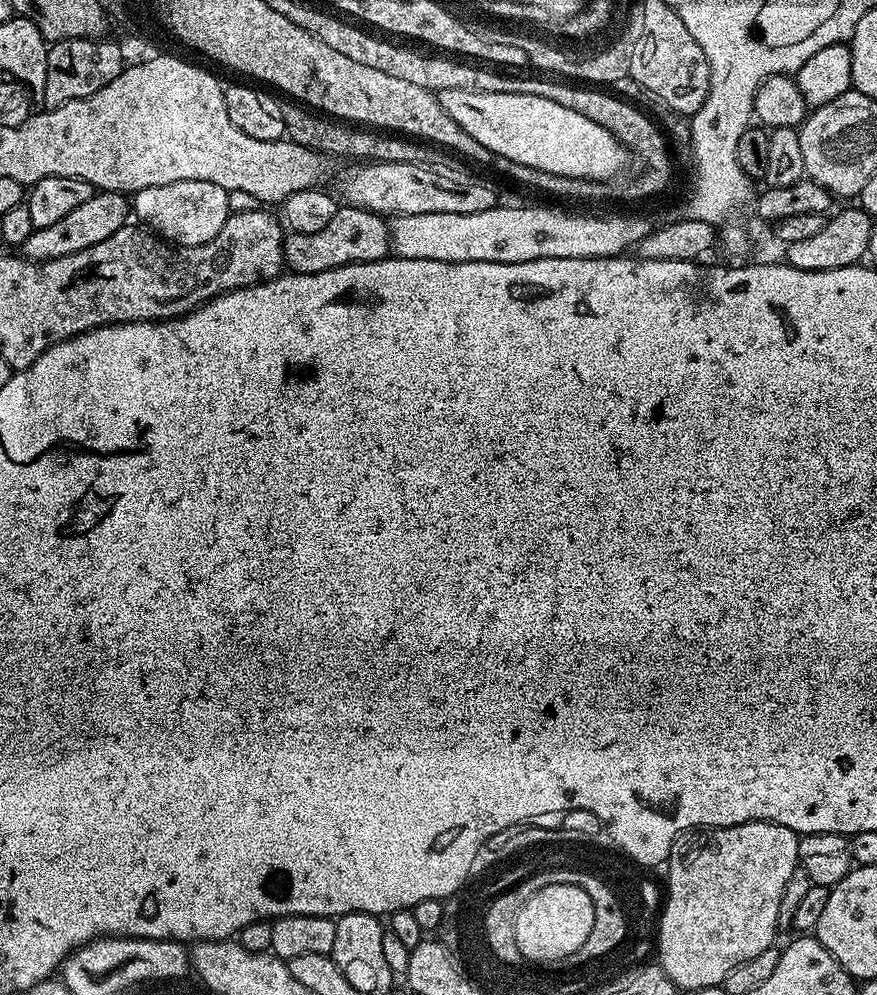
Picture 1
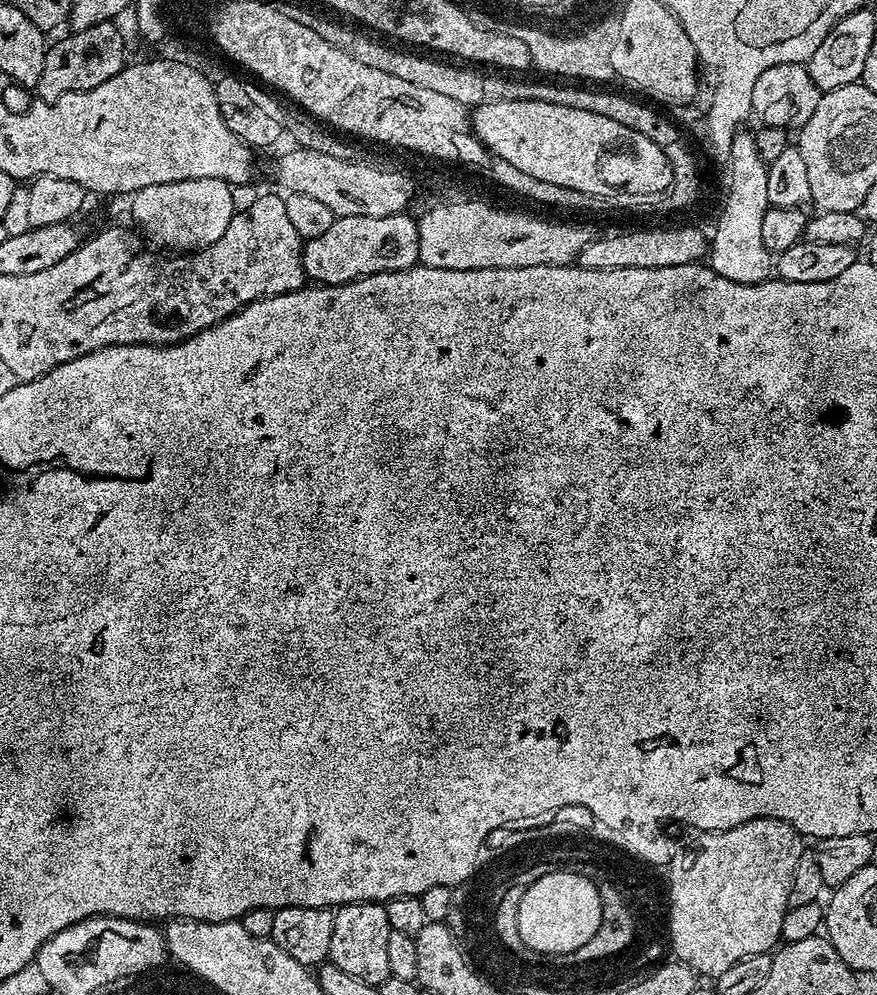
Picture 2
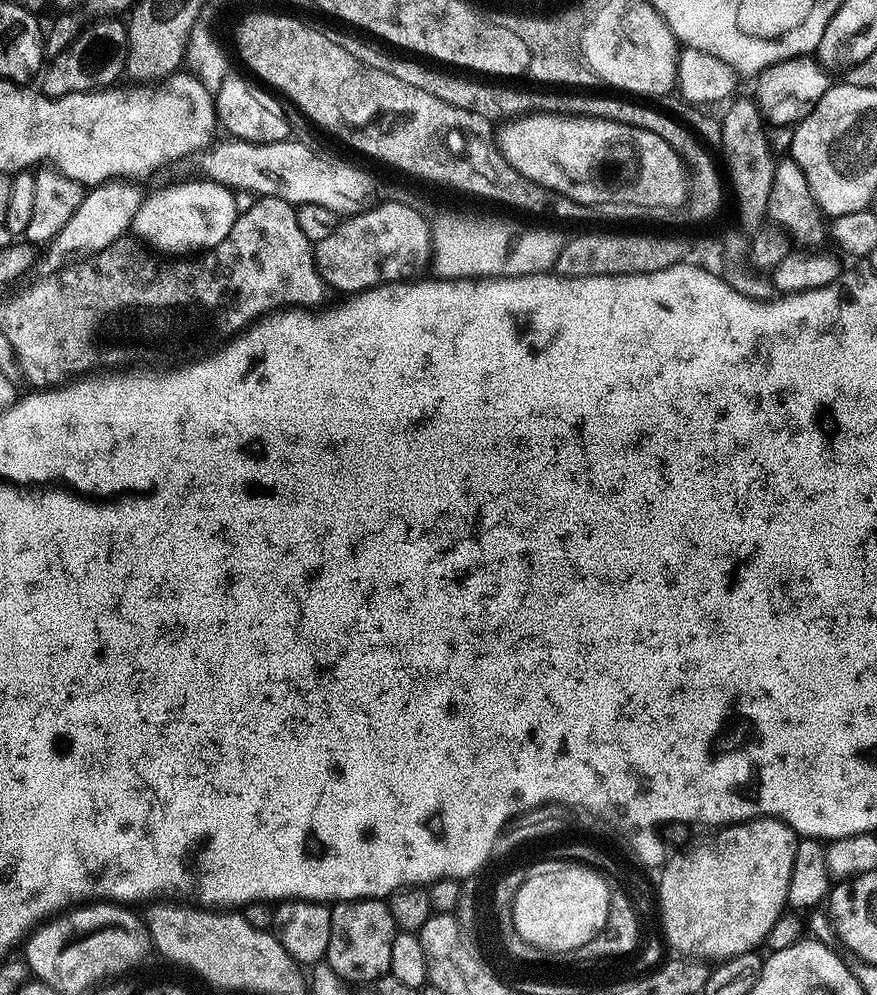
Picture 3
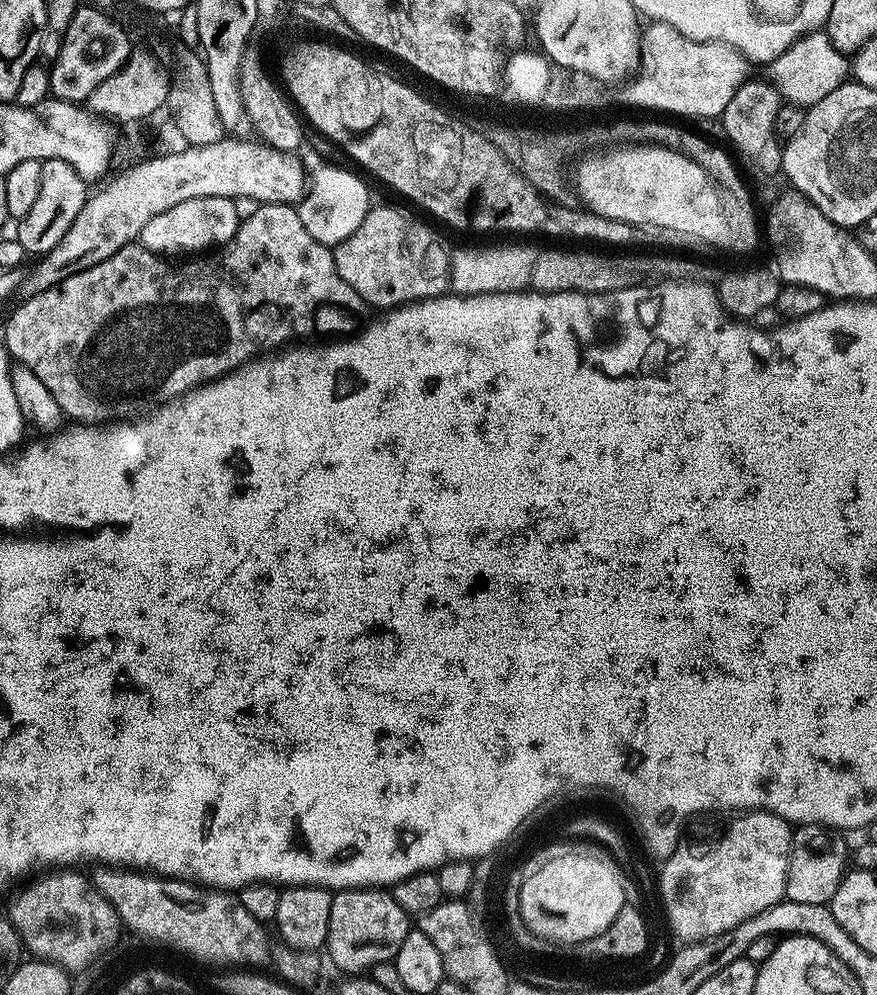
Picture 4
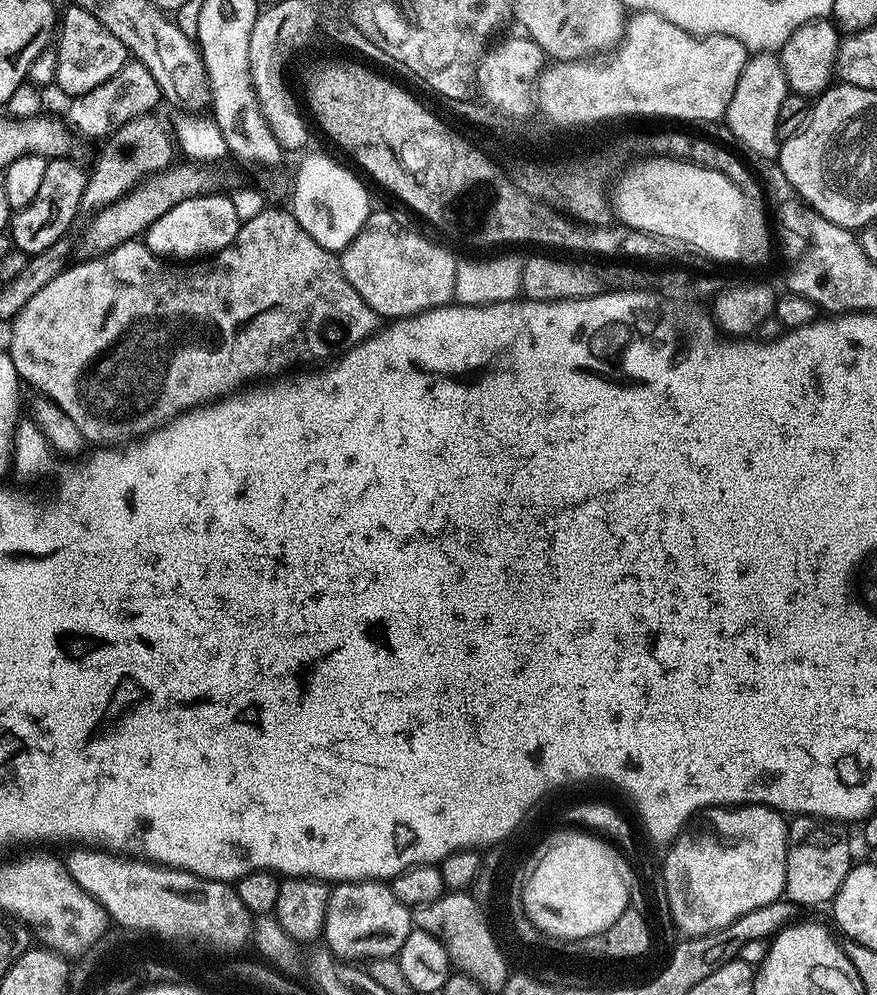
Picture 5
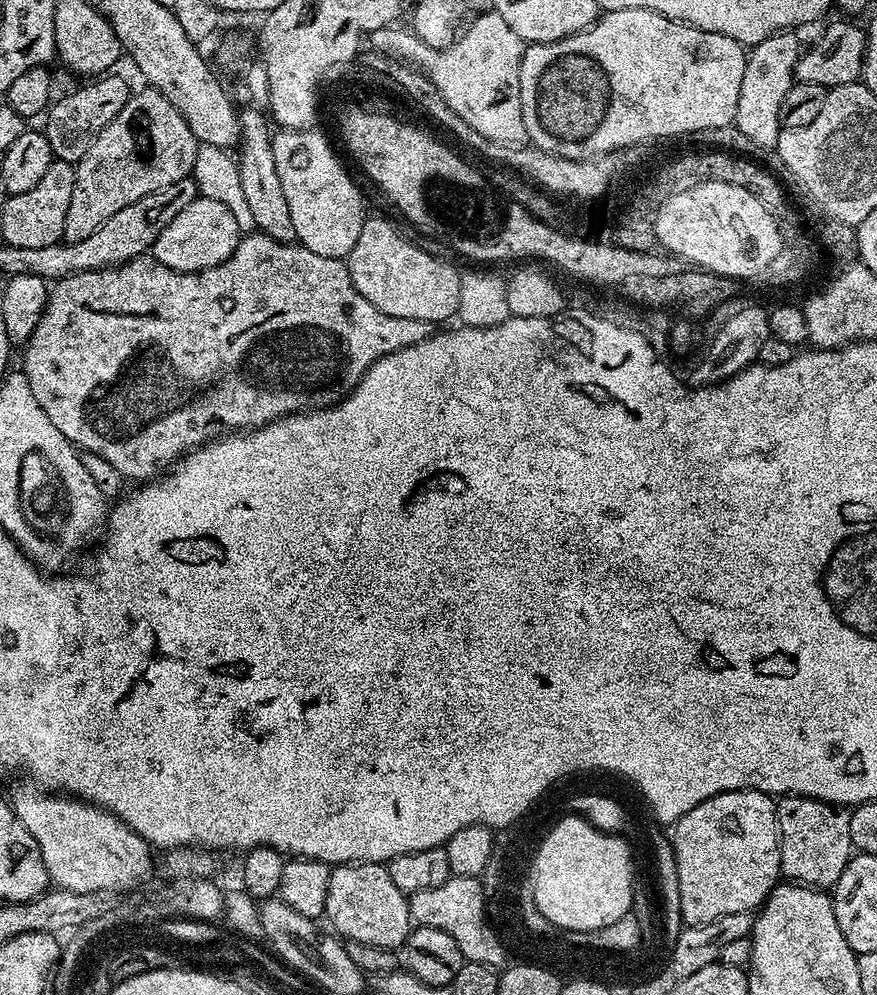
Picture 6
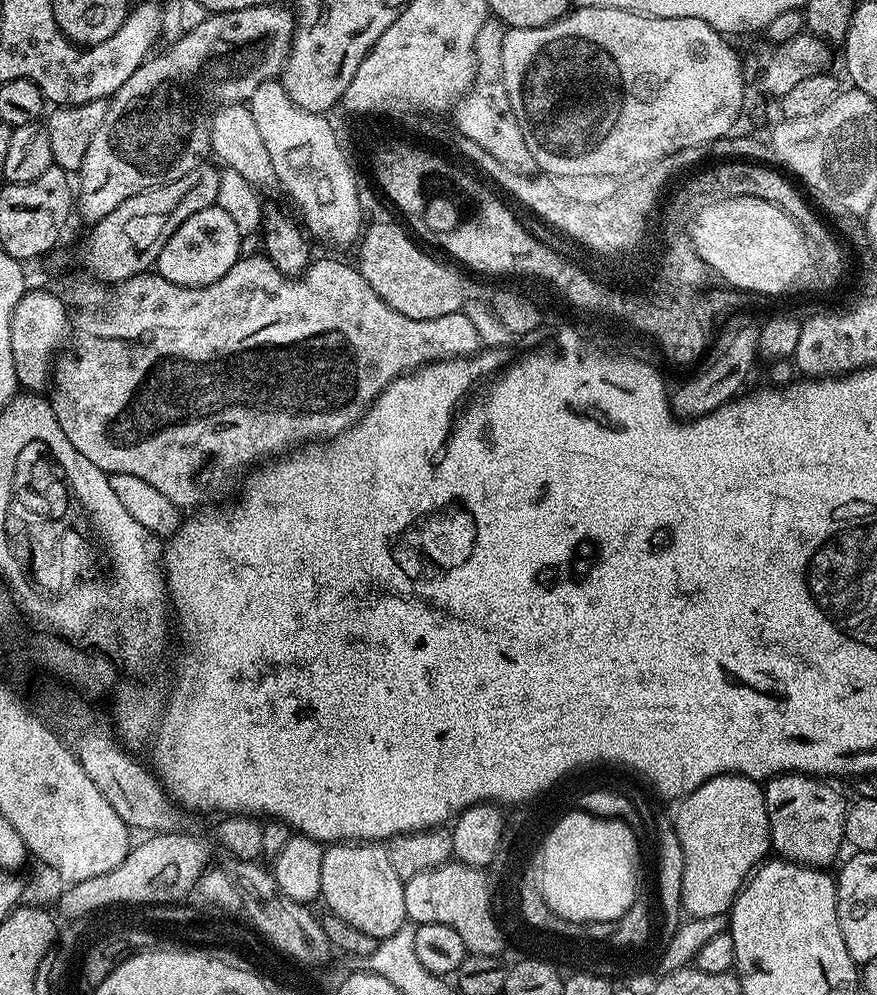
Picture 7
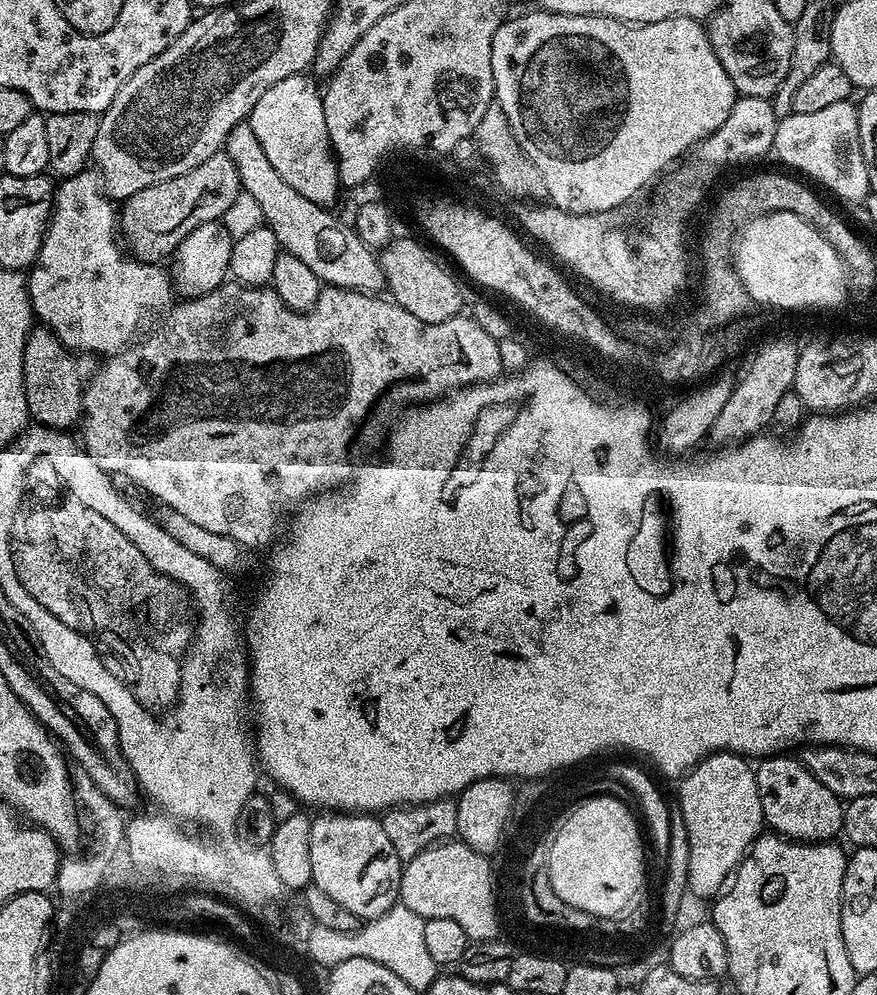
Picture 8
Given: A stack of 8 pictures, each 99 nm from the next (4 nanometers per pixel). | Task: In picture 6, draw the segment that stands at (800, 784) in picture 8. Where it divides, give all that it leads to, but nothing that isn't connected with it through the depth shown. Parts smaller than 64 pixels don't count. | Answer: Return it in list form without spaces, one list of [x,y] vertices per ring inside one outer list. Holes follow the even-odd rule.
[[[785,796],[776,805],[776,821],[780,827],[780,870],[785,881],[793,884],[802,884],[806,888],[818,888],[821,890],[831,890],[835,888],[838,878],[842,878],[842,870],[846,870],[846,866],[852,861],[854,849],[852,847],[852,839],[850,838],[850,818],[851,811],[847,807],[827,804],[821,800],[815,800],[809,796]]]

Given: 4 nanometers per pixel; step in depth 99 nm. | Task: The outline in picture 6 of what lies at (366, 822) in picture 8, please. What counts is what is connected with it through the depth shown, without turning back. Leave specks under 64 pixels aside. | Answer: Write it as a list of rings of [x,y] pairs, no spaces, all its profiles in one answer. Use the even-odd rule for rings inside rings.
[[[341,864],[332,868],[330,888],[326,890],[324,916],[329,920],[331,931],[345,941],[366,942],[366,946],[382,946],[399,949],[408,938],[413,927],[412,916],[408,913],[408,897],[394,886],[384,864]]]

